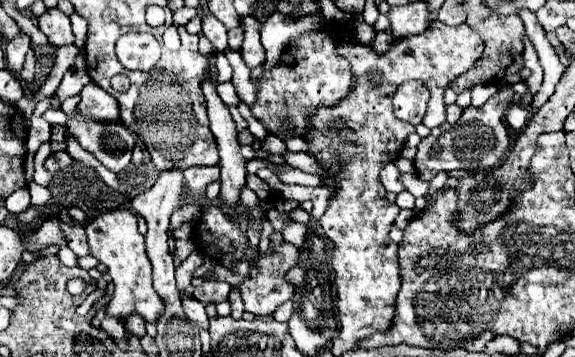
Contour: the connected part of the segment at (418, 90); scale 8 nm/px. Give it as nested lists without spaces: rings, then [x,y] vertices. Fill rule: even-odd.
[[[410,81],[398,87],[394,95],[394,111],[396,117],[402,121],[408,121],[412,125],[422,123],[422,117],[426,113],[426,105],[422,105],[422,83]]]

